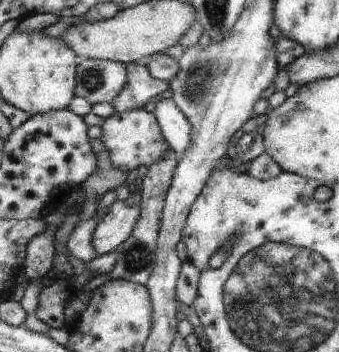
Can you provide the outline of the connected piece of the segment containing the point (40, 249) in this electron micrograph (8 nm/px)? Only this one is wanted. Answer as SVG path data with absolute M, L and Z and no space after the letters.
M47 232L35 236L27 244L27 256L22 268L26 283L32 279L40 279L52 268L55 258L58 257L53 241L53 233Z

